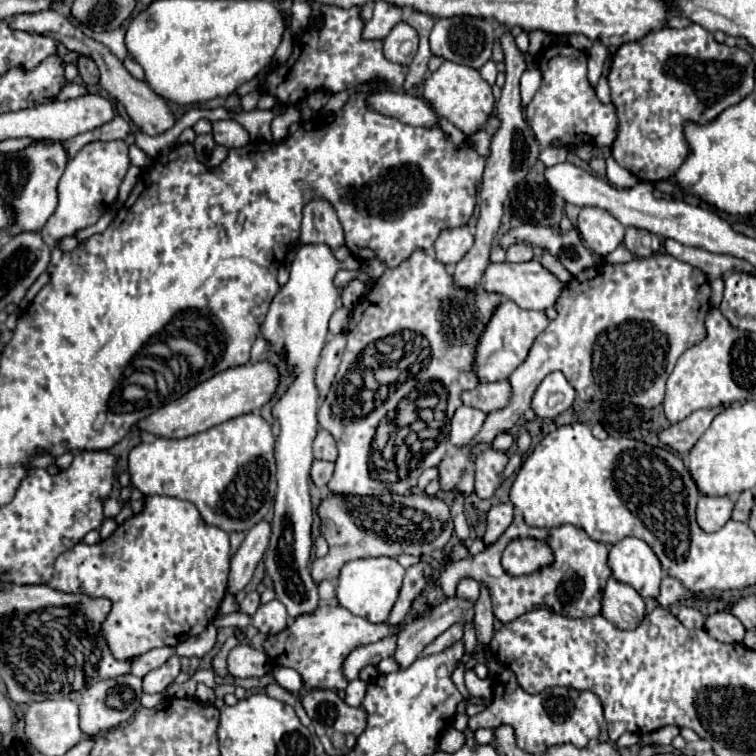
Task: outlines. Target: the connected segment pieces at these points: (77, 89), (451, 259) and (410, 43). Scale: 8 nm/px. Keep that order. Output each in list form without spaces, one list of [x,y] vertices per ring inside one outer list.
[[[66,84],[60,90],[60,94],[56,94],[56,98],[52,98],[52,100],[70,100],[70,98],[78,98],[82,94],[86,94],[84,86],[80,86],[80,84]]]
[[[448,228],[442,230],[438,240],[434,242],[434,254],[442,264],[456,264],[466,256],[470,246],[474,244],[474,236],[464,228]]]
[[[406,22],[396,24],[390,30],[390,34],[384,38],[384,56],[390,62],[408,66],[412,62],[416,50],[418,50],[416,30],[412,26],[408,26]]]

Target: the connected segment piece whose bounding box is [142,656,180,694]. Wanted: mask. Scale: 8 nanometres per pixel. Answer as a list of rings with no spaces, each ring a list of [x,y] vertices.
[[[172,656],[166,664],[162,664],[160,668],[148,672],[142,678],[142,688],[148,694],[156,694],[162,692],[170,682],[174,682],[174,678],[180,674],[180,660],[178,656]]]

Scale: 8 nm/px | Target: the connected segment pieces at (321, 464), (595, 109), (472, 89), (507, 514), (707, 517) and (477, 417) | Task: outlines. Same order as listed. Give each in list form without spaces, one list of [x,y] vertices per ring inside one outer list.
[[[314,460],[312,470],[310,470],[310,476],[312,476],[312,480],[314,480],[314,484],[316,484],[318,488],[322,488],[322,490],[324,490],[324,488],[326,488],[326,484],[330,482],[332,474],[334,474],[334,462]]]
[[[554,42],[540,50],[536,66],[542,72],[542,84],[524,114],[540,146],[548,148],[554,140],[560,140],[566,146],[612,146],[618,128],[616,108],[612,104],[604,106],[596,98],[594,88],[590,88],[586,76],[586,52],[566,42]]]
[[[444,60],[438,70],[434,70],[422,86],[422,96],[424,100],[448,122],[452,122],[456,128],[460,128],[464,134],[472,134],[478,128],[482,128],[488,120],[488,114],[494,108],[494,96],[490,84],[480,76],[476,68],[456,64],[450,60]]]
[[[496,504],[488,510],[486,516],[486,534],[484,544],[492,544],[498,540],[498,536],[512,524],[514,518],[514,506],[512,504]]]
[[[702,496],[698,500],[698,524],[706,532],[720,530],[732,516],[734,500],[730,496]]]
[[[460,406],[452,418],[452,430],[450,430],[450,442],[454,446],[466,446],[474,440],[474,436],[480,432],[482,424],[486,420],[486,414],[482,410]]]

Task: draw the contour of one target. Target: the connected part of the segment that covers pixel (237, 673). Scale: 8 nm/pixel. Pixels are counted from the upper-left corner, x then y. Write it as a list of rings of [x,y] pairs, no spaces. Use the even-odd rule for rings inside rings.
[[[238,644],[228,654],[228,672],[234,678],[262,678],[268,672],[268,658],[250,644]]]

